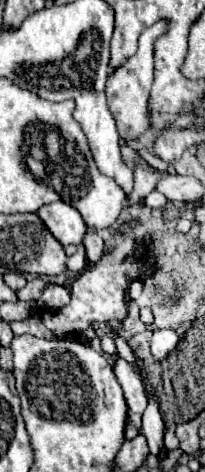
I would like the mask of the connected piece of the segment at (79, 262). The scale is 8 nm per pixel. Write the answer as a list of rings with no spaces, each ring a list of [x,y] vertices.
[[[78,246],[78,252],[68,258],[66,268],[72,274],[78,274],[78,272],[82,272],[86,268],[86,252],[84,252],[84,246]]]

